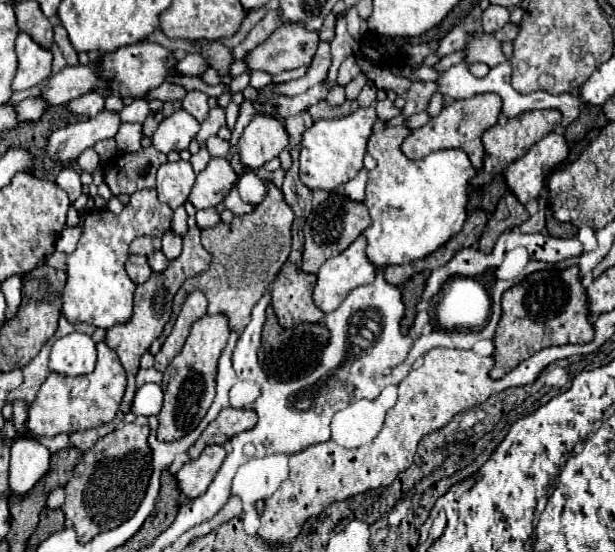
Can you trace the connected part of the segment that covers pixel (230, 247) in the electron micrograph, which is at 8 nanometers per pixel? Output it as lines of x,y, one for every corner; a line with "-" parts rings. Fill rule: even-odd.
267,183
269,191
261,205
257,205
251,213
235,215
233,221
227,225
225,221
219,221
215,227
201,231
201,243
203,247
213,255
211,267
191,279
187,279
181,289
177,291
173,299
173,315
167,322
159,339
153,341
151,353
155,355
163,341
169,336
173,325
180,313
185,298
191,291
201,290
207,297
207,313
217,315
223,313
229,319
229,329
239,329
239,333
247,327
251,319
251,309
261,299
261,295
269,289
269,283
275,279
281,265
287,261
287,255
291,251
291,223
293,223
293,211
283,201
281,189
277,189
273,183

